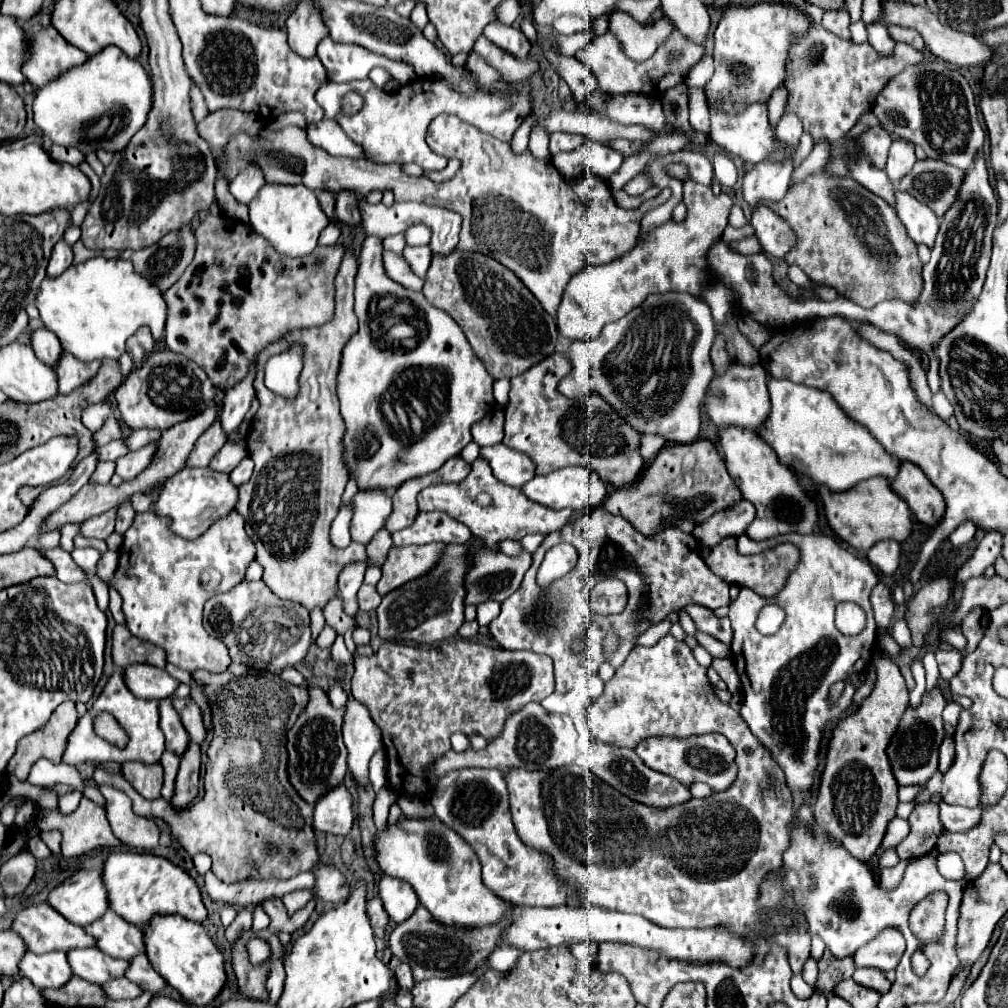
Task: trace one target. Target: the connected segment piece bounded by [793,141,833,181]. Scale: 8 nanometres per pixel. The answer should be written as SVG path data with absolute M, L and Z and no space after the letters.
M817 141L817 145L813 147L813 151L805 157L805 161L799 165L799 169L793 171L793 181L801 181L805 179L807 175L811 173L817 173L817 171L823 171L827 161L831 159L831 149L833 145L827 143L827 141Z

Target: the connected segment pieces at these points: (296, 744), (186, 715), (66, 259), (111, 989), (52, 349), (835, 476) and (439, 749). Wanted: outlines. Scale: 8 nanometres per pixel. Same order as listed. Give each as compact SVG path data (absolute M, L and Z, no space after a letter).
M307 685L309 689L309 703L301 711L295 725L287 731L287 777L289 783L295 787L301 799L307 803L315 803L323 795L327 795L331 789L339 787L345 781L345 775L349 771L347 767L347 749L341 739L341 717L343 709L335 709L325 691L315 685Z
M187 703L187 707L179 713L181 723L185 731L189 733L189 739L195 743L201 743L205 739L205 727L201 721L201 709L195 703Z
M61 239L55 247L53 247L53 255L47 267L47 275L59 275L61 269L67 269L67 265L73 263L73 249Z
M125 977L111 979L111 981L103 983L101 989L107 999L129 999L129 997L137 997L141 993L141 989L135 983L127 981Z
M35 329L35 331L29 331L29 337L31 337L31 349L35 351L37 359L43 361L45 365L55 365L55 361L63 353L55 333L47 329Z
M769 379L769 399L771 399L771 413L769 417L759 425L757 435L771 445L771 449L777 453L779 461L783 465L787 465L789 469L807 475L813 483L821 483L827 485L831 491L847 491L851 487L855 487L859 481L869 479L869 477L895 477L899 459L891 457L881 445L879 441L875 441L875 437L871 437L871 433L867 433L867 429L863 429L863 425L859 425L857 421L851 421L847 417L847 413L843 413L843 409L837 405L837 401L821 391L821 389L813 389L807 385L799 385L799 383L791 383L787 379Z
M467 639L445 641L439 647L411 647L407 643L385 641L371 657L355 659L355 673L351 679L353 697L367 705L371 719L383 733L387 753L387 781L393 789L407 795L425 795L435 787L427 765L433 757L443 755L449 749L449 735L483 735L493 739L501 733L505 717L525 703L543 701L553 691L553 661L547 655L533 651L505 651L499 647L487 647L471 643Z

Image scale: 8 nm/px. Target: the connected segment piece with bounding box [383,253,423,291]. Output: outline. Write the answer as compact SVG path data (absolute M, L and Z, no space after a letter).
M383 253L383 265L387 275L391 275L391 279L399 281L403 287L411 289L411 291L421 291L423 289L423 279L419 279L411 267L407 265L407 261L403 261L401 255L395 253Z

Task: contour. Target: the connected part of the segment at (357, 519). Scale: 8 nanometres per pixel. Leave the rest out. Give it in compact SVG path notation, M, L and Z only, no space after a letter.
M385 489L357 491L351 501L351 507L351 537L353 541L363 545L367 545L371 537L385 527L387 517L393 513L393 503Z

